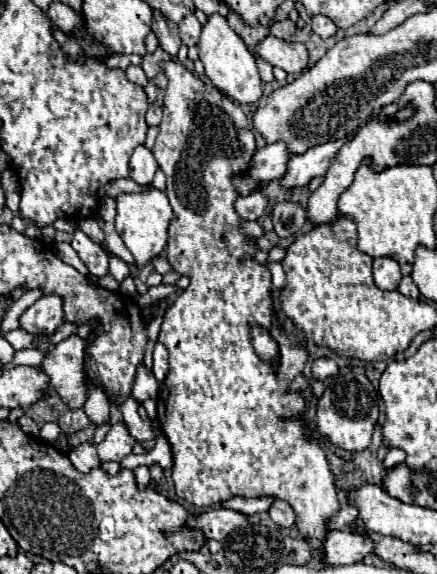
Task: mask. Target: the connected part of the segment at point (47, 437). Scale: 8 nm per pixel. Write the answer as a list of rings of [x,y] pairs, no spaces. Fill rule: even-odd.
[[[46,423],[40,429],[39,438],[45,443],[53,444],[60,435],[61,429],[56,423]]]

